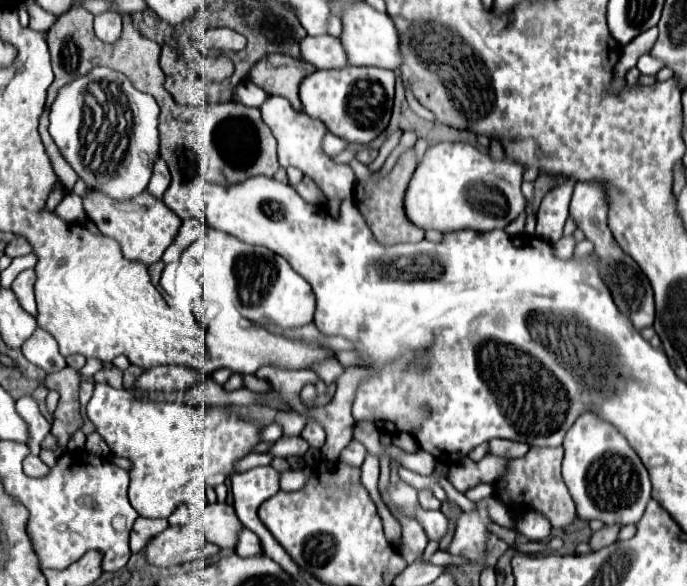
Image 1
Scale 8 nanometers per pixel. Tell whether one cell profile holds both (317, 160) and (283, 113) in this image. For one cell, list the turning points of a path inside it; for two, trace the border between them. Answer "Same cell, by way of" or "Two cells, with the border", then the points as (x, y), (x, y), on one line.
Same cell, by way of (297, 142)

